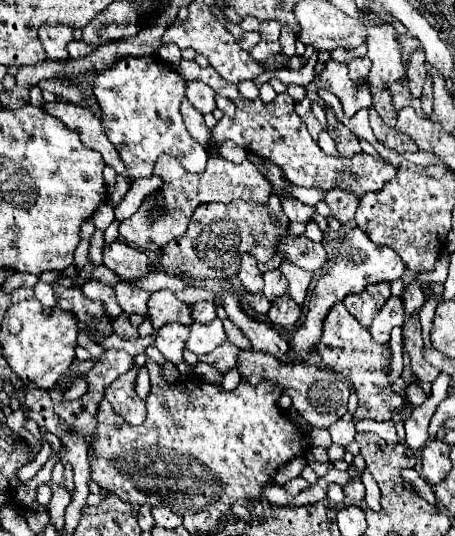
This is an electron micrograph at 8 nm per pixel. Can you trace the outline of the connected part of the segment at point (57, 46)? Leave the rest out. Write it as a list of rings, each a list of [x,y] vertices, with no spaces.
[[[44,25],[40,29],[40,41],[44,45],[46,57],[52,59],[52,61],[68,59],[66,45],[70,43],[70,39],[72,39],[72,29],[66,27],[66,25],[56,25],[56,27]]]

